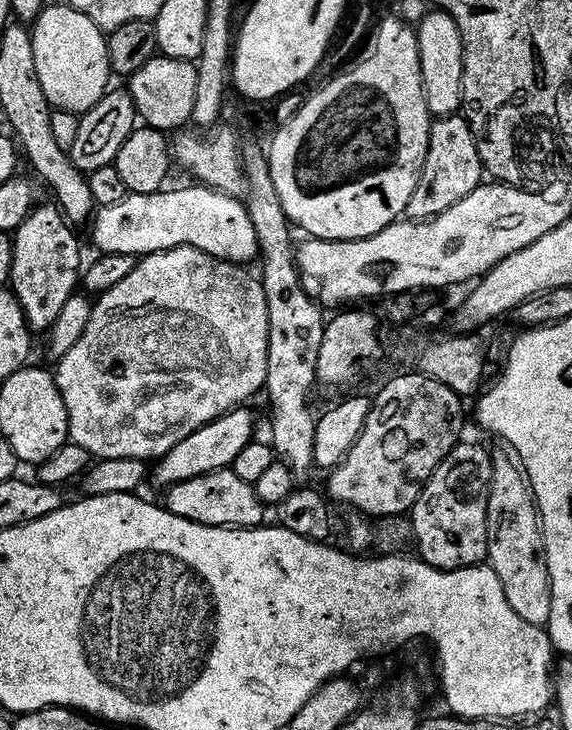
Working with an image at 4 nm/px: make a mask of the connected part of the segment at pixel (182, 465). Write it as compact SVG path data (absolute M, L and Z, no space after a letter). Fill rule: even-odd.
M241 406L224 413L223 416L214 418L198 430L191 432L182 442L175 444L165 456L159 457L156 464L151 465L150 480L161 486L177 484L186 478L194 478L198 474L206 474L210 470L227 468L238 458L242 446L246 446L254 439L252 432L252 416L247 412L247 407Z

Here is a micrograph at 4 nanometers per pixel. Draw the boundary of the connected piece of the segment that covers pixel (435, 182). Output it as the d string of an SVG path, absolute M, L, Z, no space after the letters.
M460 114L435 117L428 126L426 158L414 186L414 194L410 194L407 215L414 220L429 220L432 216L442 214L442 210L454 206L454 202L466 198L466 194L481 183L480 159L468 121Z

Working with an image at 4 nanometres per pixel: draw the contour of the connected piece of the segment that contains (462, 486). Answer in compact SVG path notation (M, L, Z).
M457 442L442 458L410 509L415 551L435 568L468 568L488 554L486 506L492 457L482 445L464 443Z

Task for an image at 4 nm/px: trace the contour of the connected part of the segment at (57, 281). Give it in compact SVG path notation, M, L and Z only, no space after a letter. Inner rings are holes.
M37 203L32 211L16 231L11 233L12 238L12 261L10 262L10 274L8 284L10 290L16 295L17 302L22 306L24 322L33 333L47 333L48 327L58 318L66 298L70 298L77 291L82 280L82 263L80 264L80 240L75 236L73 225L65 220L63 214L55 203Z

